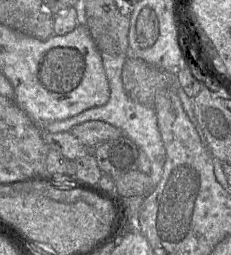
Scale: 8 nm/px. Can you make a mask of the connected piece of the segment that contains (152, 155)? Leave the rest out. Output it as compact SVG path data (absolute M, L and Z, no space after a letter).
M101 53L104 70L110 87L110 98L102 106L92 107L81 113L63 120L51 121L50 123L39 125L43 131L57 133L70 131L74 126L90 120L107 122L120 128L126 137L131 139L140 150L143 150L150 161L150 179L153 188L159 183L162 177L163 166L166 161L166 150L157 126L157 117L154 107L147 107L135 102L126 93L122 82L122 68L127 55L110 55Z

